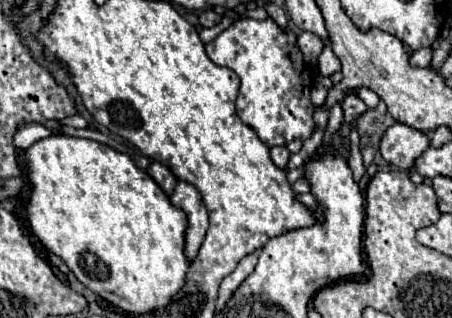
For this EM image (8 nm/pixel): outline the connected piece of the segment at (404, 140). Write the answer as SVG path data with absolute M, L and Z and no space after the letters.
M403 123L391 125L379 143L379 151L383 159L391 165L397 165L403 171L415 169L415 161L429 147L431 147L431 139L427 137L427 133Z

